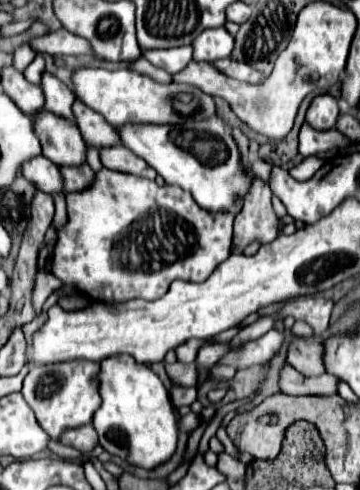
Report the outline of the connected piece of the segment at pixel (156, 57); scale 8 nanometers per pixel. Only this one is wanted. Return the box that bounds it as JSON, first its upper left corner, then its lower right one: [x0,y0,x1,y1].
[146,47,192,73]

